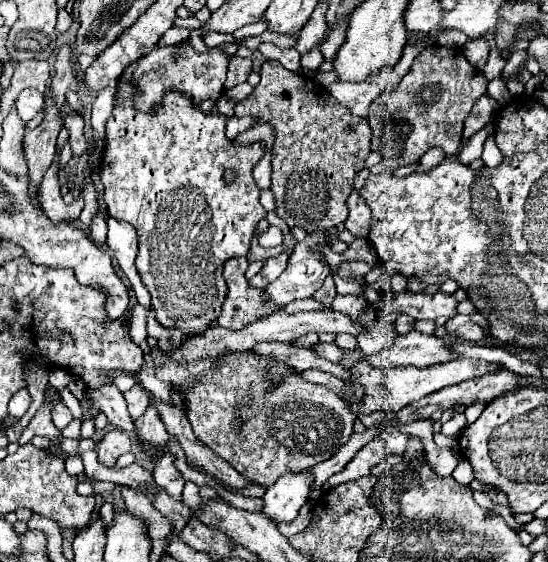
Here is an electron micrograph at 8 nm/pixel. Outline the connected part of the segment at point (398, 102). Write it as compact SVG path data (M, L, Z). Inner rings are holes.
M430 46L412 64L396 88L384 90L368 110L372 128L372 150L384 158L404 156L402 166L416 162L426 150L440 146L446 154L458 154L462 146L464 120L470 108L486 92L486 78L458 48Z

